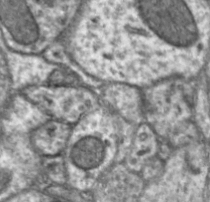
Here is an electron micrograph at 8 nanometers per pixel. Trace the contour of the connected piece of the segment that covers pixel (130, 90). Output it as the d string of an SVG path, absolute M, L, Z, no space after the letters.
M104 83L101 96L111 110L138 126L144 121L142 90L124 83Z

